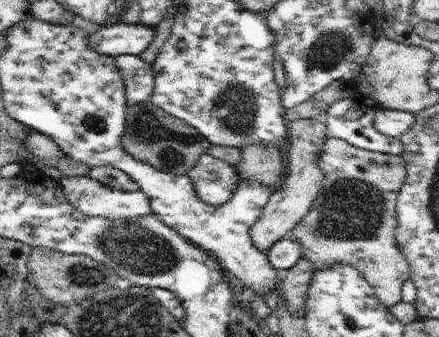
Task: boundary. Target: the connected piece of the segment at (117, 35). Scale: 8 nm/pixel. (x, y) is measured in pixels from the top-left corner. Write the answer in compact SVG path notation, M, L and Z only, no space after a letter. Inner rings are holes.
M109 24L91 33L88 44L97 53L105 55L141 55L156 34L156 27L143 24Z

